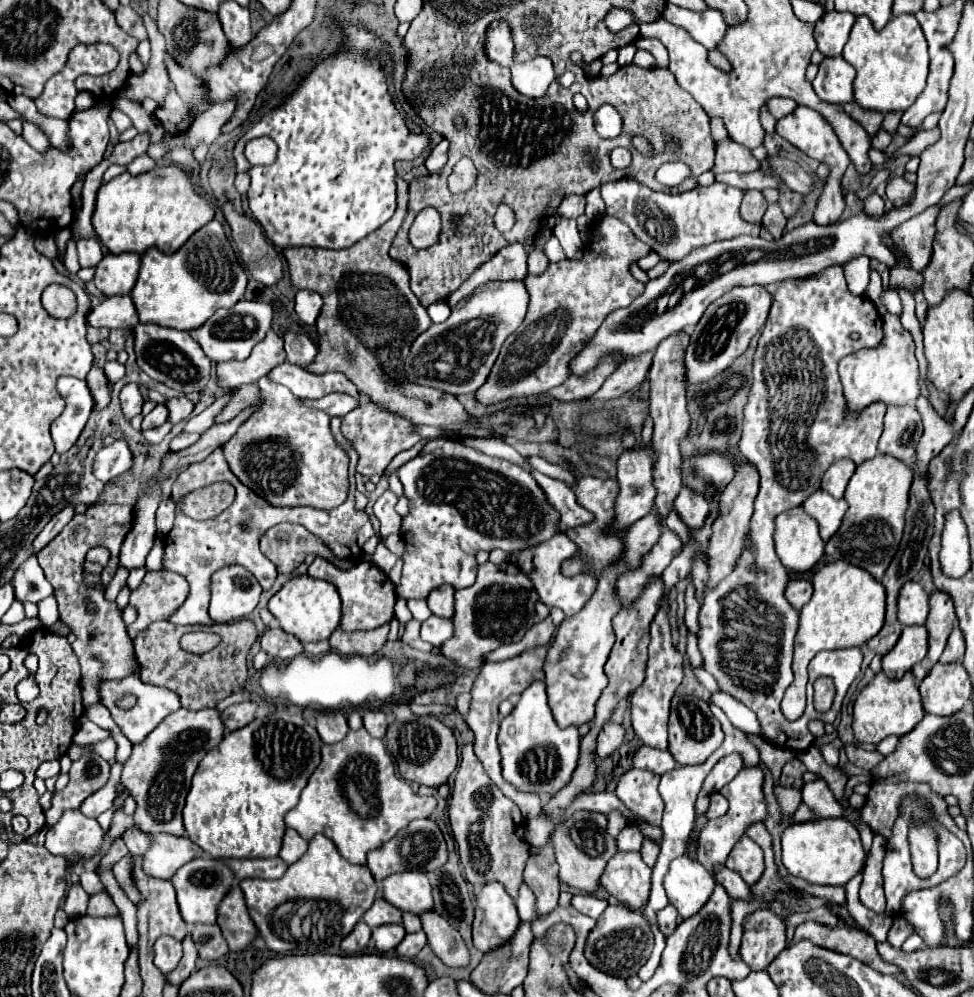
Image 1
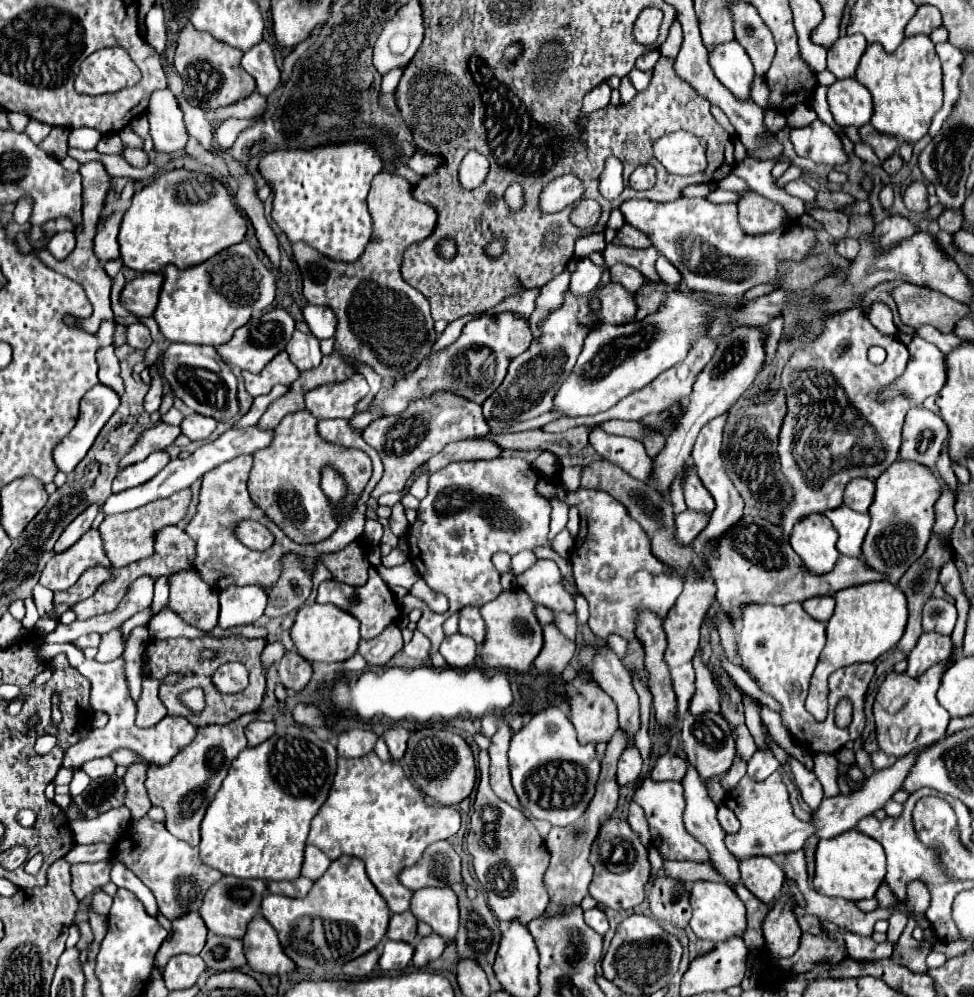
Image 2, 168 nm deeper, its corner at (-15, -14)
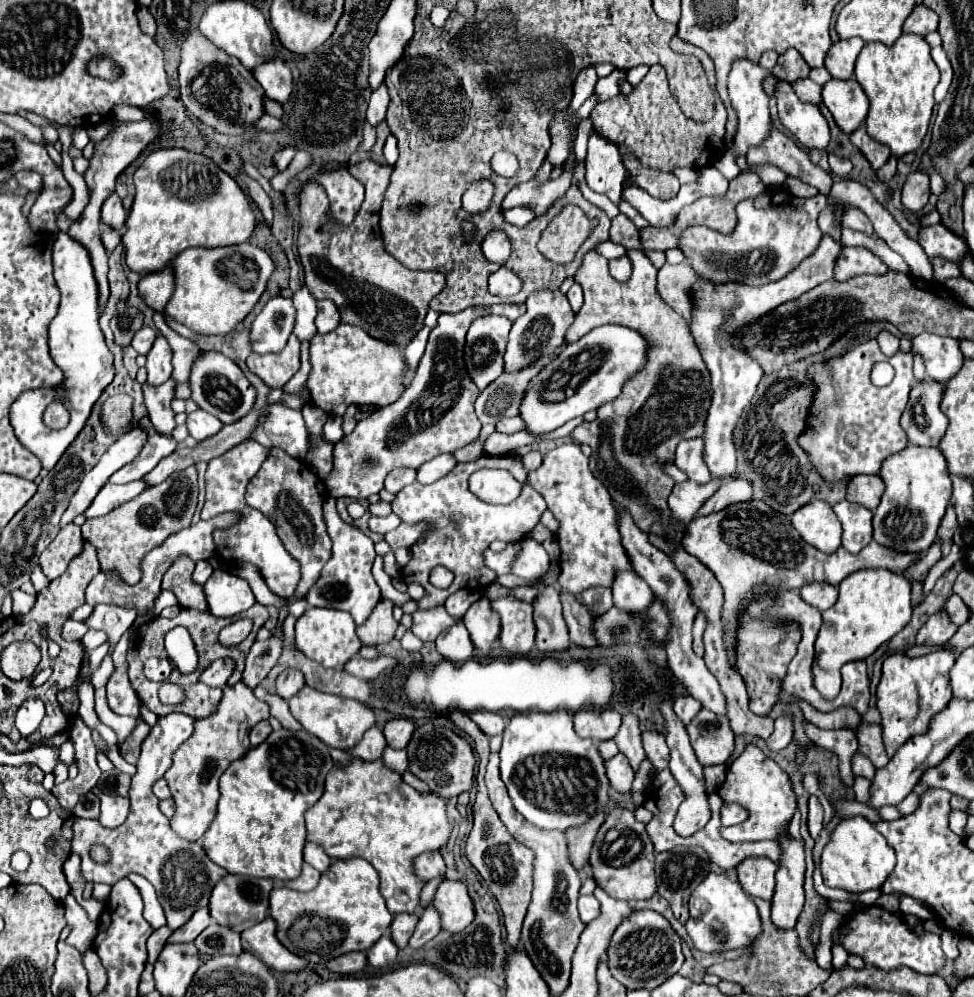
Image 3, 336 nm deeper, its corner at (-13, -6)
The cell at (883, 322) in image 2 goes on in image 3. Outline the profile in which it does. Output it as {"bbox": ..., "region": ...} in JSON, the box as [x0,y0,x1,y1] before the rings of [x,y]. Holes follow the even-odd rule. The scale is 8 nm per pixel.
{"bbox":[878,332,900,356],"region":[[[880,332],[878,336],[878,346],[882,350],[882,354],[886,356],[894,356],[898,352],[898,346],[900,346],[900,340],[896,336],[892,336],[890,332]]]}

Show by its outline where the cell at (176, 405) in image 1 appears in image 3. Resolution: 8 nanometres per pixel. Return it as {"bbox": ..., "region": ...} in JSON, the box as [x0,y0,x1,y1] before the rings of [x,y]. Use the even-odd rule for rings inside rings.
{"bbox":[186,410,224,442],"region":[[[196,410],[196,412],[188,414],[186,424],[188,424],[190,436],[196,438],[198,442],[202,442],[202,440],[218,434],[218,430],[224,426],[216,416],[212,416],[212,414],[204,412],[204,410]]]}

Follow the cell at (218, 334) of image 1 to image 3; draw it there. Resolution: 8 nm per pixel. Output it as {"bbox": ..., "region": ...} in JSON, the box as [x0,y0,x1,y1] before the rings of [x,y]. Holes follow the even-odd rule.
{"bbox":[250,296,296,354],"region":[[[282,296],[270,298],[264,310],[252,322],[250,340],[252,340],[254,352],[258,354],[280,352],[294,330],[294,318],[296,314],[294,314],[292,300]]]}

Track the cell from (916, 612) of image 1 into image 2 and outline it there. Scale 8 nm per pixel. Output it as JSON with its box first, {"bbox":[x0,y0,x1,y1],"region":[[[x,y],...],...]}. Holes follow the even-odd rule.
{"bbox":[922,598,956,634],"region":[[[930,598],[924,604],[924,618],[922,618],[922,630],[924,632],[940,632],[940,634],[952,634],[956,624],[956,606],[944,598]]]}

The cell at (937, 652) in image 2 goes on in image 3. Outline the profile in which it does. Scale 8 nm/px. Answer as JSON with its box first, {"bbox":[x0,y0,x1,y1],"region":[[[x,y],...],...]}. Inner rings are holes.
{"bbox":[916,610,956,646],"region":[[[938,610],[918,630],[916,644],[936,644],[936,646],[944,646],[954,636],[954,632],[956,632],[956,624],[950,622],[950,618],[948,618],[948,614],[944,610]]]}

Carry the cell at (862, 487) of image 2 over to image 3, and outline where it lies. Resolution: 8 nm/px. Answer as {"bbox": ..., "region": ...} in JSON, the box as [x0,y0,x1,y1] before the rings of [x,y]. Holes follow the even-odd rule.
{"bbox":[846,476,884,510],"region":[[[854,476],[846,490],[846,500],[854,504],[862,504],[868,510],[876,510],[878,500],[884,494],[884,482],[880,476]]]}

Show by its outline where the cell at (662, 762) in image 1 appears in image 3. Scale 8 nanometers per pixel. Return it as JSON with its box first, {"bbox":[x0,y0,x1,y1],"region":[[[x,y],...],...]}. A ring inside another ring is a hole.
{"bbox":[642,730,670,770],"region":[[[644,730],[642,732],[642,746],[646,752],[646,758],[652,762],[652,766],[656,770],[664,770],[668,768],[668,760],[670,760],[670,750],[666,746],[664,734],[656,732],[656,730]]]}

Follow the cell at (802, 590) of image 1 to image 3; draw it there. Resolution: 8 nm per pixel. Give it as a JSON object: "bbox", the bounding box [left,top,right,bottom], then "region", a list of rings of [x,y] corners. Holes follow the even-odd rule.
{"bbox":[800,582,838,612],"region":[[[810,582],[810,584],[802,586],[800,594],[802,594],[804,602],[818,608],[820,612],[832,608],[838,600],[838,588],[836,586],[826,586],[826,582]]]}

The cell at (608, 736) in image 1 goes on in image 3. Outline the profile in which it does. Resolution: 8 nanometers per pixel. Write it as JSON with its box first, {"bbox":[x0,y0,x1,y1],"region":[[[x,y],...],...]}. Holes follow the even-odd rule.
{"bbox":[606,754,634,794],"region":[[[616,754],[614,758],[606,760],[606,774],[616,792],[620,792],[620,794],[630,792],[632,782],[634,782],[634,770],[628,766],[628,762],[622,754]]]}

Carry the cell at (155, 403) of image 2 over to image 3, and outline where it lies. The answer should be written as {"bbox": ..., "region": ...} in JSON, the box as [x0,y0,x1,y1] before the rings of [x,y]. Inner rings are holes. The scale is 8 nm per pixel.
{"bbox":[146,334,172,386],"region":[[[160,334],[152,346],[152,350],[148,352],[148,362],[146,362],[146,370],[148,370],[148,384],[150,386],[160,386],[164,384],[170,376],[172,376],[172,350],[166,342],[166,338]]]}

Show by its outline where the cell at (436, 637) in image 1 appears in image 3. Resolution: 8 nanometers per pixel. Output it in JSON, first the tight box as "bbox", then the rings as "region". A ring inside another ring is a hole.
{"bbox":[436,622,474,662],"region":[[[456,622],[450,626],[450,630],[444,630],[436,638],[436,650],[442,654],[444,660],[450,662],[466,662],[472,658],[474,644],[468,636],[468,630],[462,622]]]}

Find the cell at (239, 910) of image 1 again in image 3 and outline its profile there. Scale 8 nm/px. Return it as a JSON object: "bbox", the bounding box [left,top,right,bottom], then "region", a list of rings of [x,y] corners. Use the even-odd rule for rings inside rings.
{"bbox":[242,916,306,972],"region":[[[270,916],[264,922],[242,932],[242,948],[276,972],[300,972],[306,968],[304,958],[298,958],[278,942],[276,922]]]}

